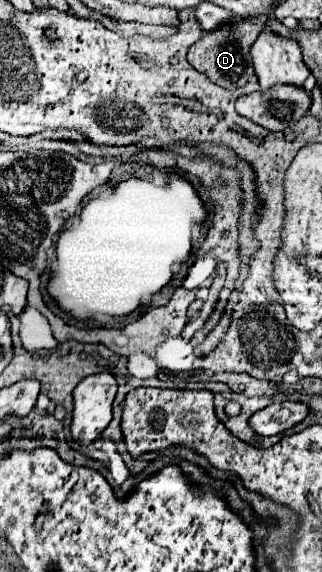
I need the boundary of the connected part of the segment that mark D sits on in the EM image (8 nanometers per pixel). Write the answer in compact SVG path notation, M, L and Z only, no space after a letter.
M236 17L232 23L224 23L214 31L206 31L200 41L196 41L188 51L188 61L200 73L206 73L216 85L226 89L236 89L248 83L254 75L254 65L250 59L250 47L256 41L260 29L264 29L266 17Z

